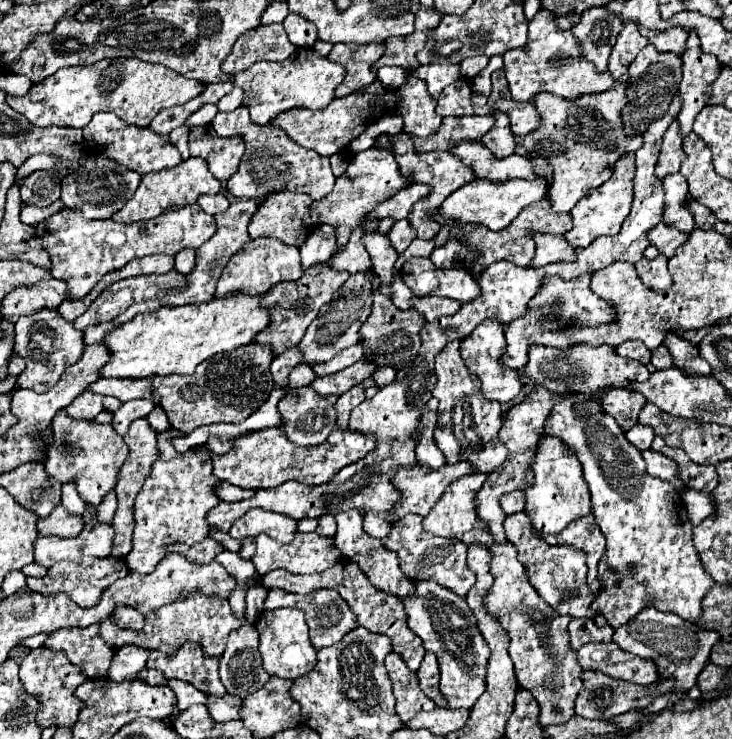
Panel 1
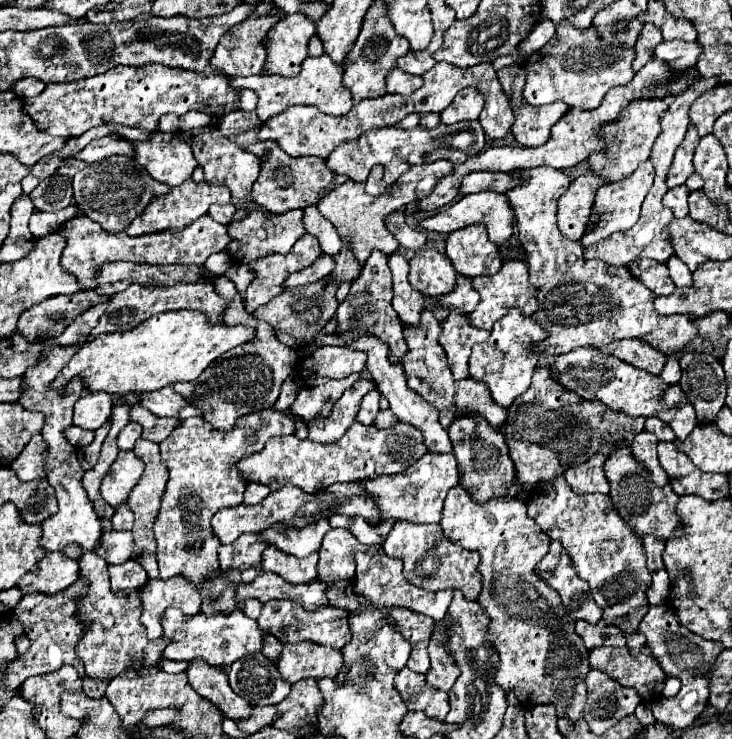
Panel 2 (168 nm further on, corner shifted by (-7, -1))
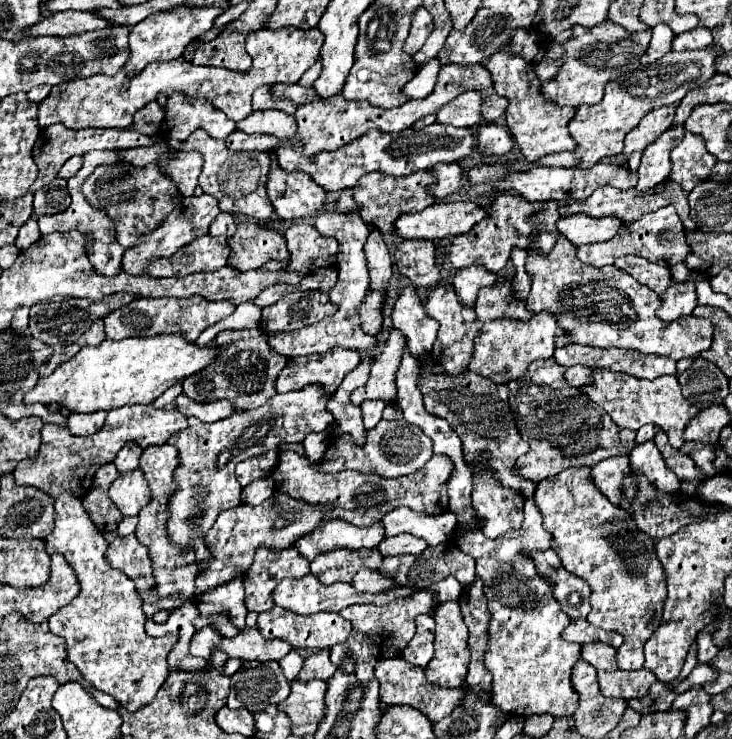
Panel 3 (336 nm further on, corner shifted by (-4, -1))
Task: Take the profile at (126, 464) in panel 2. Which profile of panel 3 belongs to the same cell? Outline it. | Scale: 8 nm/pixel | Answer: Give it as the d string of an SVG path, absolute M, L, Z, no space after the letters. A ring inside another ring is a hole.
M135 470L127 476L119 476L109 488L109 498L123 516L137 516L139 510L151 502L151 490L143 472Z

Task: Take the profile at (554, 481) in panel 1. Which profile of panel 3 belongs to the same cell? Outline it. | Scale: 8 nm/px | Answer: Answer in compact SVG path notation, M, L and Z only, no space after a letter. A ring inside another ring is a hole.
M615 456L611 460L603 460L591 470L595 486L609 498L611 504L621 504L623 500L623 480L631 474L629 456Z

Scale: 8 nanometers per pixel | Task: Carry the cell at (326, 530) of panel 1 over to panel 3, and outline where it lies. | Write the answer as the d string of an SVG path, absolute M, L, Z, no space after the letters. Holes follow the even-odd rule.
M363 548L359 552L325 552L323 556L317 556L311 562L311 574L317 576L323 584L335 584L335 582L353 582L355 574L361 568L377 570L381 564L381 556L377 548Z

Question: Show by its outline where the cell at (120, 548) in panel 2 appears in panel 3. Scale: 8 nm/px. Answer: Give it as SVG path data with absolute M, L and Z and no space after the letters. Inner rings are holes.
M135 534L115 538L107 550L107 562L111 564L111 568L125 572L135 582L139 596L143 600L143 612L149 620L159 610L175 610L183 606L185 598L177 594L163 598L159 596L159 592L153 592L157 588L157 582L153 578L153 564L147 548L137 540Z

